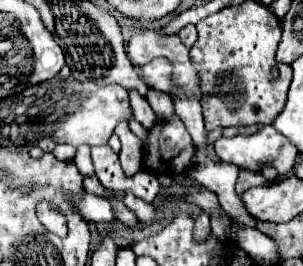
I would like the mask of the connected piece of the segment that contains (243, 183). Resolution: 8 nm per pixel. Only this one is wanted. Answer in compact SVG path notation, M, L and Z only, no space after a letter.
M241 170L239 172L239 178L237 178L237 194L245 192L249 186L267 186L278 183L282 180L282 177L277 177L272 182L268 182L259 174L259 172L249 172L249 170Z

